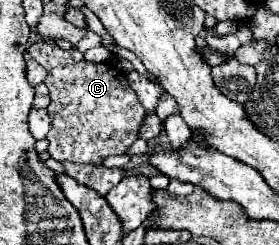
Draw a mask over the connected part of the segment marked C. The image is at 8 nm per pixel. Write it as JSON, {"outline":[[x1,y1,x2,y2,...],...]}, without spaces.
{"outline":[[36,42,28,48,28,54,48,72,44,82,52,98,48,106,52,128,46,140,50,142,48,152,56,162,102,164,104,156,124,154,132,146,148,110,138,102,118,68,110,62,74,62,66,50,52,42]]}

